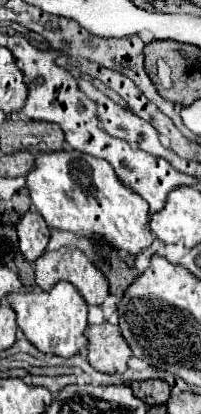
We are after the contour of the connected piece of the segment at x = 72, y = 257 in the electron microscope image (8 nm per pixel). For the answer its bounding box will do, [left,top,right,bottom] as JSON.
[34,247,108,305]

